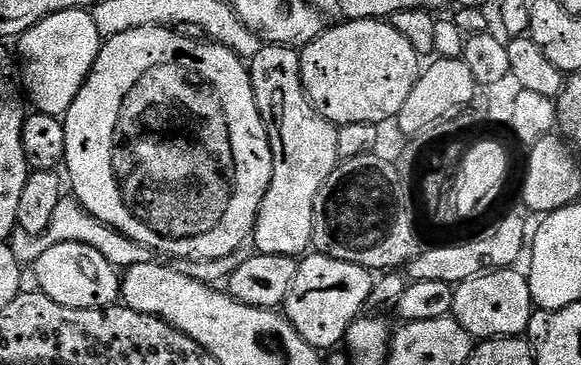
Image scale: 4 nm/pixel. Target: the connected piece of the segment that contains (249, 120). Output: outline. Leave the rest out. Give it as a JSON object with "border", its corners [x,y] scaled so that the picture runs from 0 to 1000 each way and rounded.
{"border":[[[250,74],[207,90],[177,115],[155,205],[112,310],[110,334],[114,342],[110,468],[120,477],[119,521],[122,512],[127,521],[122,523],[126,542],[174,611],[182,611],[193,627],[213,638],[213,649],[250,677],[260,677],[274,701],[294,699],[293,710],[299,715],[408,701],[415,677],[432,663],[444,575],[454,551],[454,529],[461,529],[461,507],[468,496],[472,433],[451,312],[441,288],[425,175],[406,145],[367,112],[346,118],[336,107],[310,101],[301,79],[291,74]]]}

